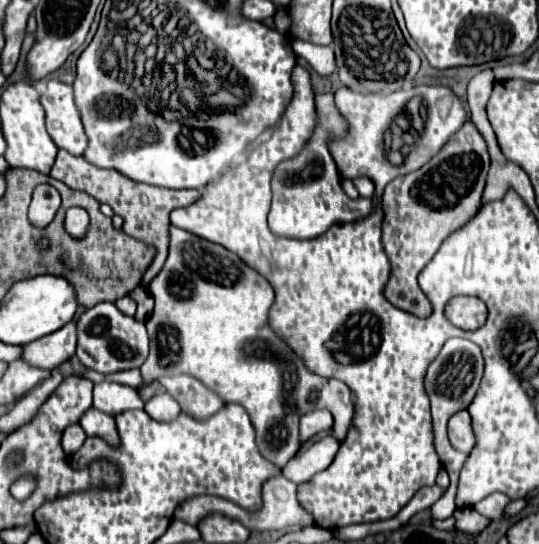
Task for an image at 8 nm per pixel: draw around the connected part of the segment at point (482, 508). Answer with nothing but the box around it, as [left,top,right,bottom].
[475,493,509,521]

